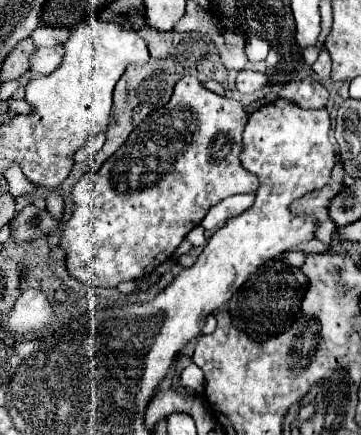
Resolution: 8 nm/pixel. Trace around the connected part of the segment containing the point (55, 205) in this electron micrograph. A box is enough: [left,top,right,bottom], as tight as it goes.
[47,191,65,217]

